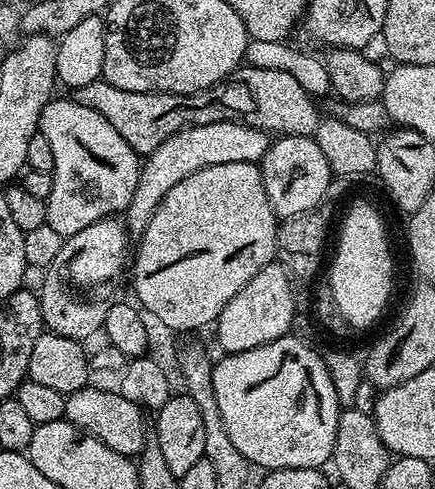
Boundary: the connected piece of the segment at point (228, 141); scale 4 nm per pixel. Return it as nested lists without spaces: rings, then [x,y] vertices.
[[[218,122],[217,124],[201,124],[190,126],[165,140],[151,154],[142,159],[139,167],[139,183],[135,195],[125,211],[125,225],[128,235],[142,236],[153,212],[161,204],[163,197],[185,176],[193,176],[193,172],[201,172],[201,168],[213,164],[237,164],[238,162],[262,162],[269,135],[266,130],[258,130],[240,122]]]

